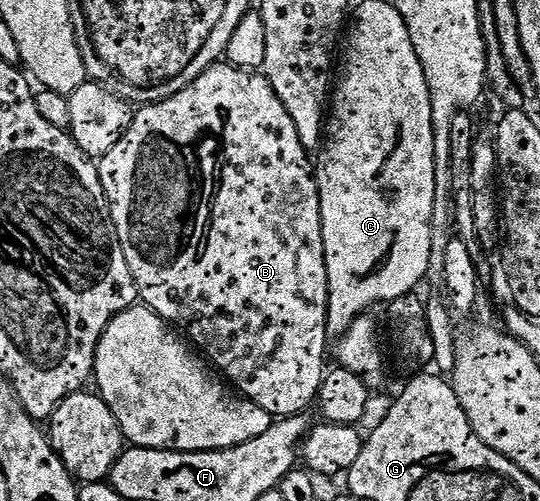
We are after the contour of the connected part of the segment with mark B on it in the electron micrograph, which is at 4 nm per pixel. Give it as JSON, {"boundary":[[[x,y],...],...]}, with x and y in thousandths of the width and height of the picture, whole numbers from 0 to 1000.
{"boundary":[[[407,122],[328,188],[311,190],[294,206],[259,212],[248,224],[235,261],[180,325],[217,473],[224,481],[224,497],[231,497],[231,521],[239,521],[263,611],[291,623],[306,643],[326,655],[346,653],[344,675],[404,735],[411,754],[433,766],[443,786],[483,808],[483,816],[496,820],[504,832],[561,828],[567,812],[585,802],[602,747],[598,723],[606,717],[609,675],[609,561],[602,529],[591,361],[585,335],[569,313],[572,301],[557,285],[550,250],[531,224],[531,212],[513,194],[494,152]]]}

